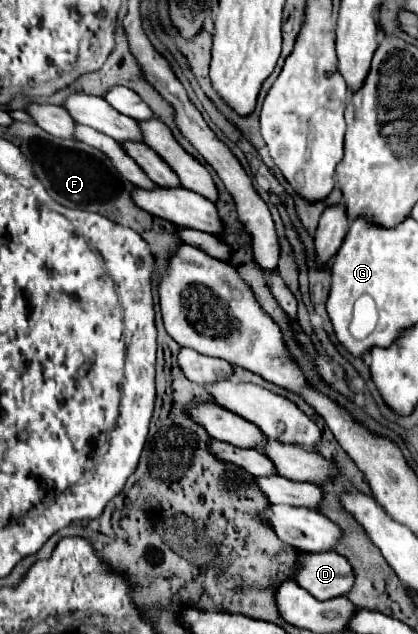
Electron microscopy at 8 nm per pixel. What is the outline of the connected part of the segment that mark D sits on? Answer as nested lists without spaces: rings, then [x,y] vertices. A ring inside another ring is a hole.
[[[301,552],[295,568],[295,580],[317,600],[331,600],[347,594],[353,586],[353,572],[347,560],[329,552]]]

